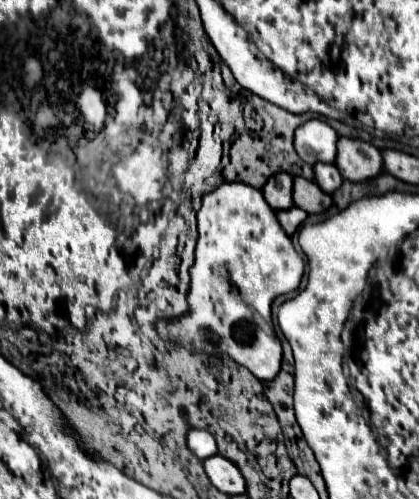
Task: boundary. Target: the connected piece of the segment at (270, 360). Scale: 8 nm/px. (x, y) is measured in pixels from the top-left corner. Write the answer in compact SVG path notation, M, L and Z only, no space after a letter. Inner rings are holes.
M223 183L215 191L203 195L203 205L197 213L199 241L195 249L195 263L189 269L191 285L187 293L189 309L175 319L157 319L155 331L167 341L191 353L205 353L229 357L247 367L259 381L271 381L281 367L281 341L271 323L271 303L277 295L291 293L299 287L305 263L295 251L291 239L281 229L275 211L265 203L263 193L247 183Z

